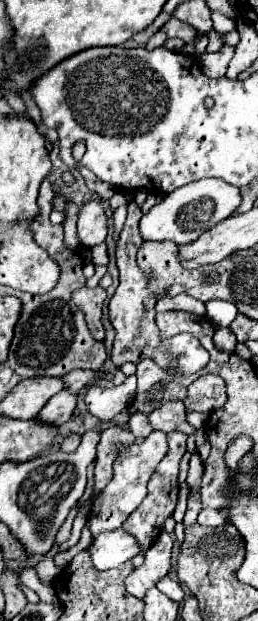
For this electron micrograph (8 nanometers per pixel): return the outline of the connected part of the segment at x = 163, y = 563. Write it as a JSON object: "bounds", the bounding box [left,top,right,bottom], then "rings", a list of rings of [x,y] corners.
{"bounds":[126,530,172,598],"rings":[[[162,530],[158,540],[146,552],[146,556],[144,556],[146,562],[126,578],[126,590],[132,596],[144,598],[146,590],[156,586],[156,582],[170,572],[170,568],[172,568],[170,550],[172,550],[172,538]]]}

